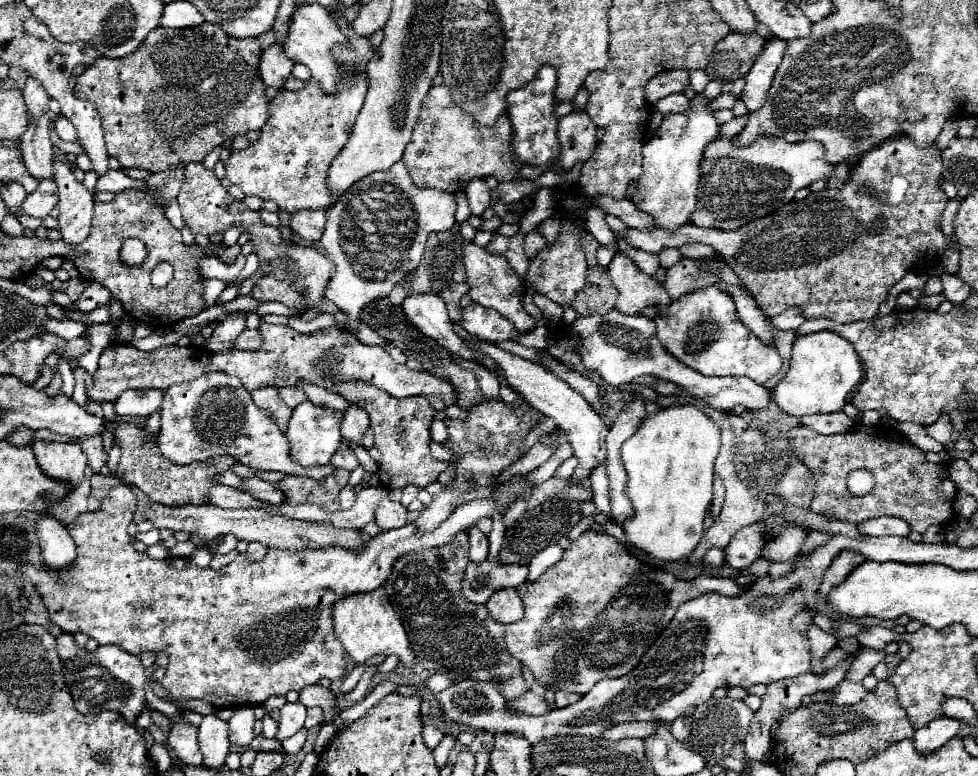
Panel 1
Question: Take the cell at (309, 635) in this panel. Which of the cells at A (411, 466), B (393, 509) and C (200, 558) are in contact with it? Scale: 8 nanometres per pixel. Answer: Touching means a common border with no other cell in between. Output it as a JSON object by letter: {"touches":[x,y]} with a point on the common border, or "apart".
{"A":"apart","B":{"touches":[395,528]},"C":{"touches":[197,564]}}

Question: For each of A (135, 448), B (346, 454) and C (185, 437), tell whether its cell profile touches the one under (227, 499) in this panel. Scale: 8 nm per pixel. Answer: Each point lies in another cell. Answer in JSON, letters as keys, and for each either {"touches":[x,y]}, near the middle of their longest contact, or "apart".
{"A":{"touches":[208,491]},"B":"apart","C":"apart"}

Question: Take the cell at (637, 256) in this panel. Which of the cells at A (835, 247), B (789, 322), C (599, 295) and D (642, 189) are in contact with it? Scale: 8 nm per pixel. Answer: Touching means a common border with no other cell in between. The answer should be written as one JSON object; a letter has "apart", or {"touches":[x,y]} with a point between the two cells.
{"A":{"touches":[637,248]},"B":"apart","C":"apart","D":"apart"}

